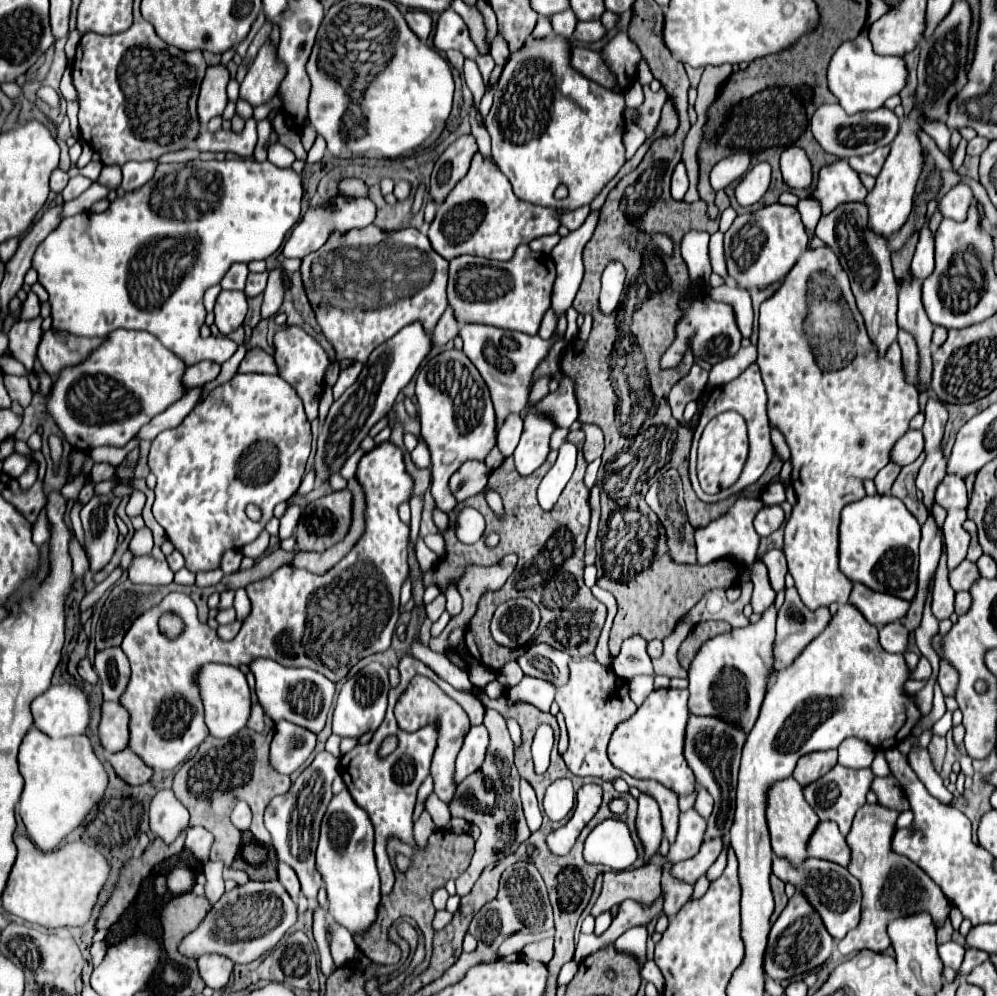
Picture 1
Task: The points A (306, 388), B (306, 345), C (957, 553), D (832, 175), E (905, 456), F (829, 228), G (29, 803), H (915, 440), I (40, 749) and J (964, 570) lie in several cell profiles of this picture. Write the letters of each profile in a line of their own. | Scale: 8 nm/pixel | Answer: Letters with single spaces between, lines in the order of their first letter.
A B
C
D
E H
F
G I
J

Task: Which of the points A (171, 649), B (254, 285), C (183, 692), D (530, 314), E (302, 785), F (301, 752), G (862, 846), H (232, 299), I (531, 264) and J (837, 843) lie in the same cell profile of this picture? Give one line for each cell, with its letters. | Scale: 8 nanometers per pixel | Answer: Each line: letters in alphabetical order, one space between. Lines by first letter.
A C
B
D I
E
F
G
H
J

